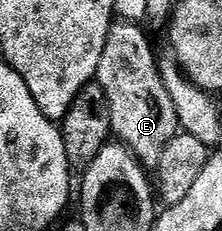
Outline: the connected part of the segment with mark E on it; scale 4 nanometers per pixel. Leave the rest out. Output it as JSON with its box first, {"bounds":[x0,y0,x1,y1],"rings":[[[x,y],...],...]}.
{"bounds":[95,23,181,170],"rings":[[[113,23],[106,46],[102,46],[102,60],[98,62],[95,83],[106,94],[110,106],[112,136],[124,144],[145,169],[152,170],[160,160],[162,150],[166,150],[169,142],[181,131],[181,126],[160,78],[158,58],[142,29],[140,24]]]}

